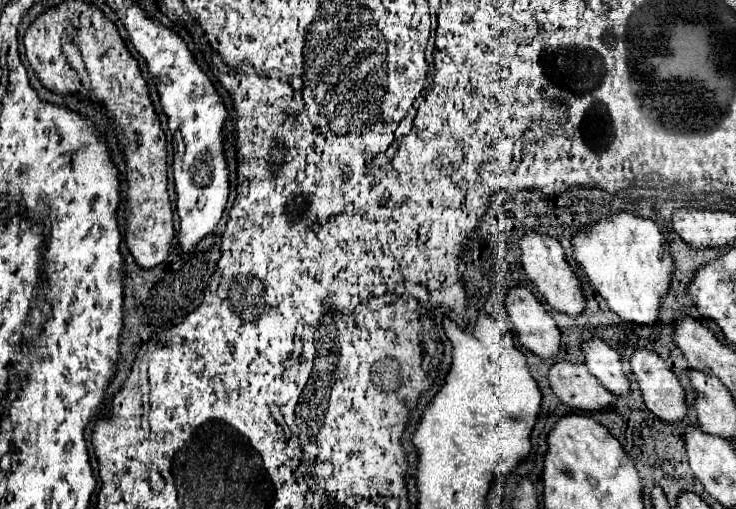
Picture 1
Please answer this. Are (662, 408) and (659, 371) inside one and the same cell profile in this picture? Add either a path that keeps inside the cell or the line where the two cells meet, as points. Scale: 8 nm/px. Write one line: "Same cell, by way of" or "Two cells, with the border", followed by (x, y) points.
Same cell, by way of (661, 390)

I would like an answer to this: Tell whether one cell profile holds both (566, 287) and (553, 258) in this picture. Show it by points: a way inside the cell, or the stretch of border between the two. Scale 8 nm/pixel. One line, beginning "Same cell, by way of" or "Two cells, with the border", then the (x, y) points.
Same cell, by way of (561, 272)

